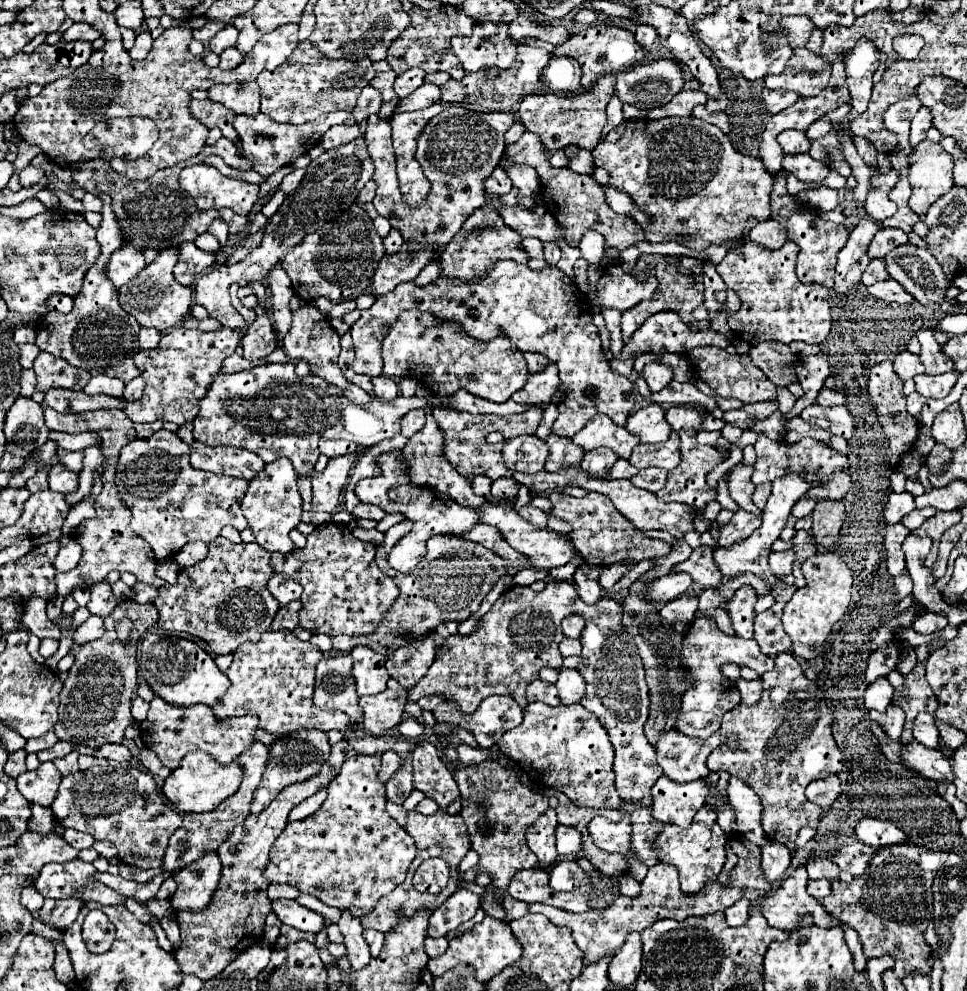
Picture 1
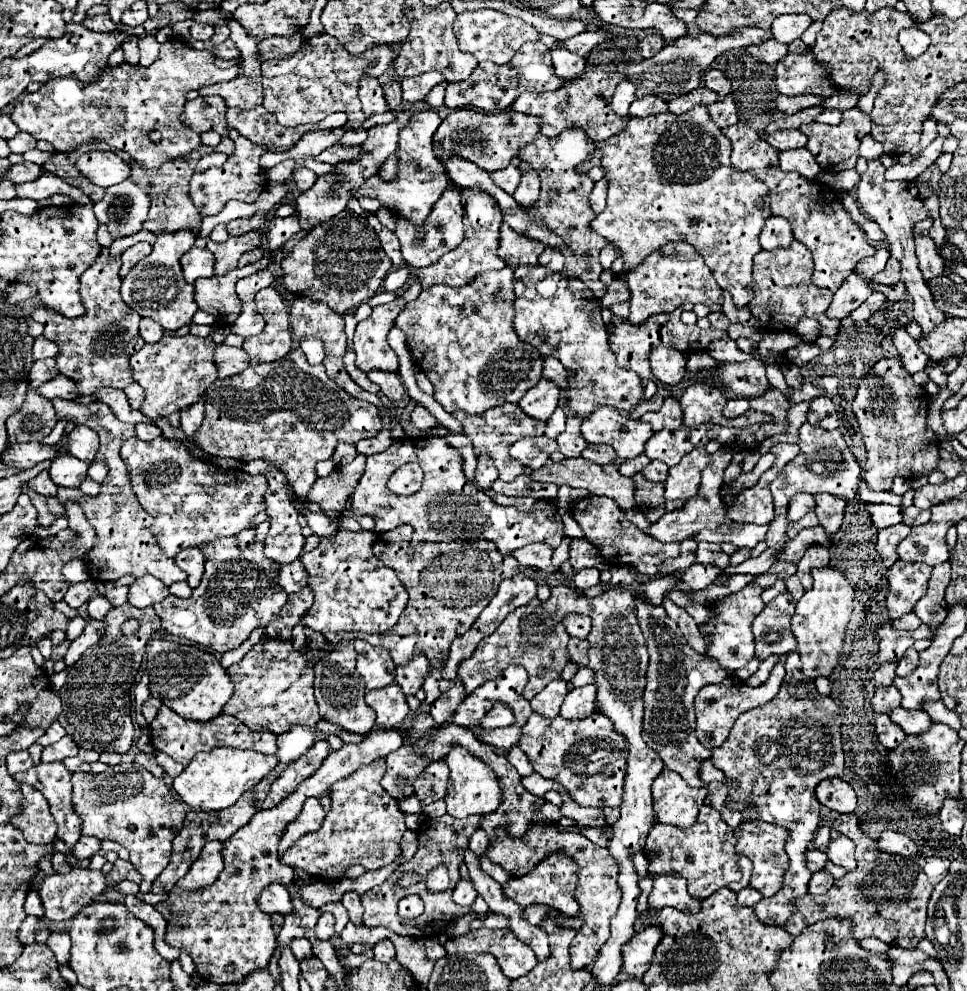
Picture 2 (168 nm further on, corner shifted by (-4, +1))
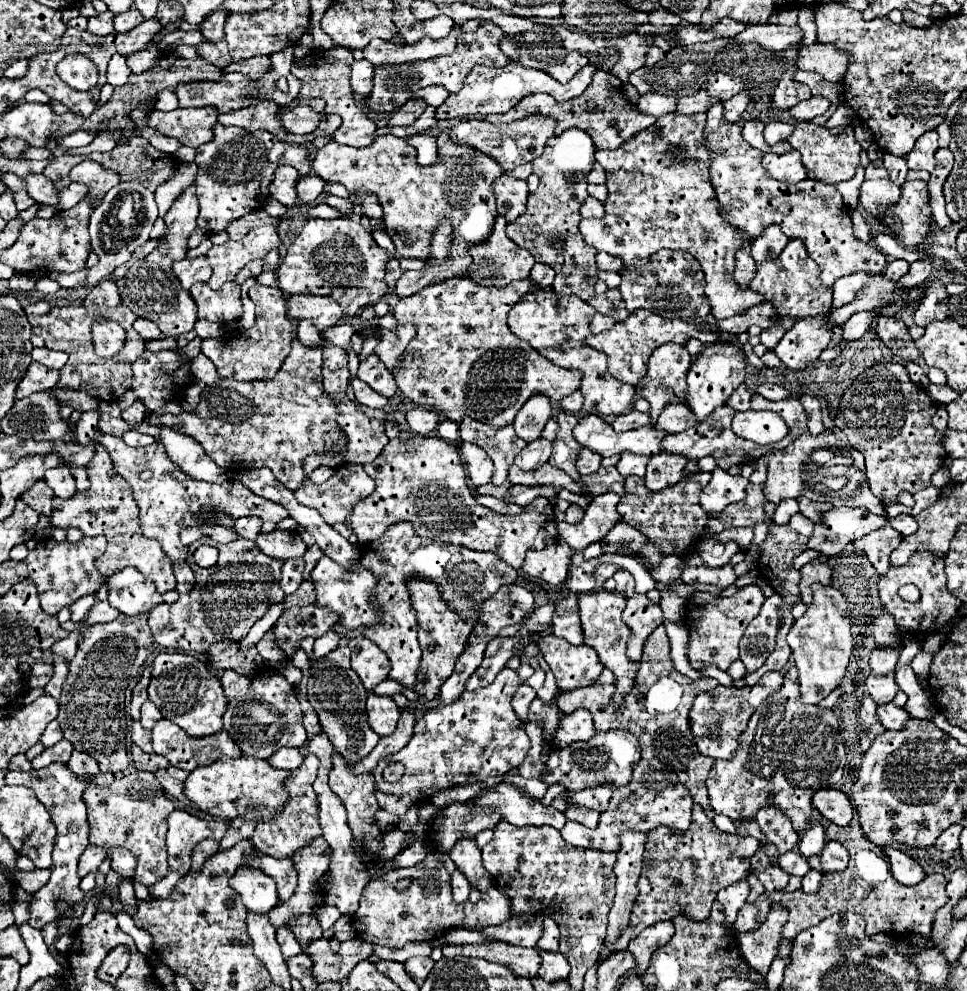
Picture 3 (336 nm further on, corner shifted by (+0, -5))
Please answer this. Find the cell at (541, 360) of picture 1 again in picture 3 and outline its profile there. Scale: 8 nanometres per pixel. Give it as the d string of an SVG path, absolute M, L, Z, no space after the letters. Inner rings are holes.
M574 392L572 396L566 396L564 400L560 400L560 406L566 410L566 412L578 412L582 408L582 392Z

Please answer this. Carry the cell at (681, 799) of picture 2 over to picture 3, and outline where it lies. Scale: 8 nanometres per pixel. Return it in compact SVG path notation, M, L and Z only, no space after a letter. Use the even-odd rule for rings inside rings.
M658 758L640 760L634 766L632 780L626 786L614 790L610 800L610 808L602 812L600 824L596 830L584 828L578 822L568 822L560 832L564 840L572 846L596 848L602 852L618 852L620 850L620 834L634 830L634 832L650 832L656 826L668 826L674 830L686 830L690 826L690 810L692 810L692 796L688 788L678 780L676 772L668 770Z

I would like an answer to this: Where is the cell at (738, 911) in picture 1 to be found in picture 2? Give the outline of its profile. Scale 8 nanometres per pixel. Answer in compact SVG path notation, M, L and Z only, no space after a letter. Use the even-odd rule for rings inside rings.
M748 886L738 892L738 906L754 906L760 898L762 898L762 894L758 894L756 890L750 890L750 886Z

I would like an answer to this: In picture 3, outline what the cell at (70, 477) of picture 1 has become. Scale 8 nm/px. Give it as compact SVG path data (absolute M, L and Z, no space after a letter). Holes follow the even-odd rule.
M62 464L60 468L48 470L46 476L44 476L44 482L54 490L54 494L58 498L70 498L76 492L74 476L72 476L72 472L66 464Z

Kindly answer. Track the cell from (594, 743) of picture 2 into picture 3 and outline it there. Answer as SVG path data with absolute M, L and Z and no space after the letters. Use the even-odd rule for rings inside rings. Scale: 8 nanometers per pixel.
M608 730L596 732L596 736L588 742L572 744L572 748L564 748L560 752L552 750L548 756L548 774L544 778L546 784L564 784L568 792L578 792L584 788L594 788L602 782L610 782L614 788L628 784L632 778L632 768L640 760L640 742L634 734L624 730Z

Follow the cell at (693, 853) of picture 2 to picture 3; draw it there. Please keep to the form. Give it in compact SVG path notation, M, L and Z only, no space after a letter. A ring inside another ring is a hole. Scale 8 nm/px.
M692 806L692 824L688 830L672 830L668 826L658 826L646 834L644 866L638 878L638 896L632 906L632 916L628 928L620 932L614 944L604 944L600 958L608 954L626 950L628 942L634 940L644 928L674 920L676 916L686 916L690 920L706 920L710 916L712 902L722 888L728 888L740 880L746 880L750 872L750 858L758 850L760 842L752 836L738 836L720 832L714 822L704 814L700 806Z

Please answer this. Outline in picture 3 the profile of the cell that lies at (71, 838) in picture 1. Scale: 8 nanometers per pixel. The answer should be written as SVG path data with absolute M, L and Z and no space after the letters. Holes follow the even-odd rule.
M88 846L84 850L84 854L80 856L80 862L78 862L78 874L84 878L88 876L90 872L98 872L98 866L106 860L106 848L100 848L100 846Z

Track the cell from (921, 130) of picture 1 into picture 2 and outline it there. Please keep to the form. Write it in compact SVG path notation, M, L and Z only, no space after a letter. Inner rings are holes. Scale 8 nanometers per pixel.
M928 118L926 122L924 122L924 128L922 128L922 138L920 138L920 142L918 142L918 146L916 146L916 150L914 150L914 156L918 156L934 138L938 136L938 130L936 130L936 120L932 120L932 118Z

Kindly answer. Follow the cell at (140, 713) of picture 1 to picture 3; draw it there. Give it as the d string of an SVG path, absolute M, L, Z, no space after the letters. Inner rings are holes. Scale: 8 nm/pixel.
M146 700L144 704L142 704L142 716L140 716L140 724L144 726L144 728L152 728L158 720L160 720L162 716L160 716L160 710L156 708L156 704L152 704L152 700Z

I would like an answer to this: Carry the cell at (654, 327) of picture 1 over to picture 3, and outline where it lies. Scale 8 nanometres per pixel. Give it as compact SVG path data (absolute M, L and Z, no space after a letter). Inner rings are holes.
M636 310L624 322L616 322L614 328L610 328L610 330L606 330L602 334L596 334L596 336L588 336L588 340L584 340L584 344L590 346L590 348L596 348L596 350L600 350L600 352L604 352L608 356L608 372L614 378L618 378L620 382L636 386L638 380L646 374L650 354L658 346L662 346L666 342L686 344L690 338L698 338L704 344L714 344L718 340L718 334L700 332L700 330L696 330L694 324L690 324L686 320L676 320L676 318L666 320L666 318L656 316L656 314L648 312L648 310Z

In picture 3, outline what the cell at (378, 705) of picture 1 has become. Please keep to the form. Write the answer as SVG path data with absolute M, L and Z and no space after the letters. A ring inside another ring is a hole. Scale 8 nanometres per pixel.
M368 694L366 712L368 712L368 724L378 736L392 734L398 718L400 718L400 708L388 696L384 698L384 696L376 696L376 694Z

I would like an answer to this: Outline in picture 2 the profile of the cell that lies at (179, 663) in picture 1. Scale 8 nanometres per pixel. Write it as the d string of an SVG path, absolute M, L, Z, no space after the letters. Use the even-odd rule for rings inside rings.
M150 640L146 650L146 670L150 676L150 692L160 698L170 710L188 720L212 720L232 696L232 680L220 666L218 658L190 644L176 644L170 640Z

